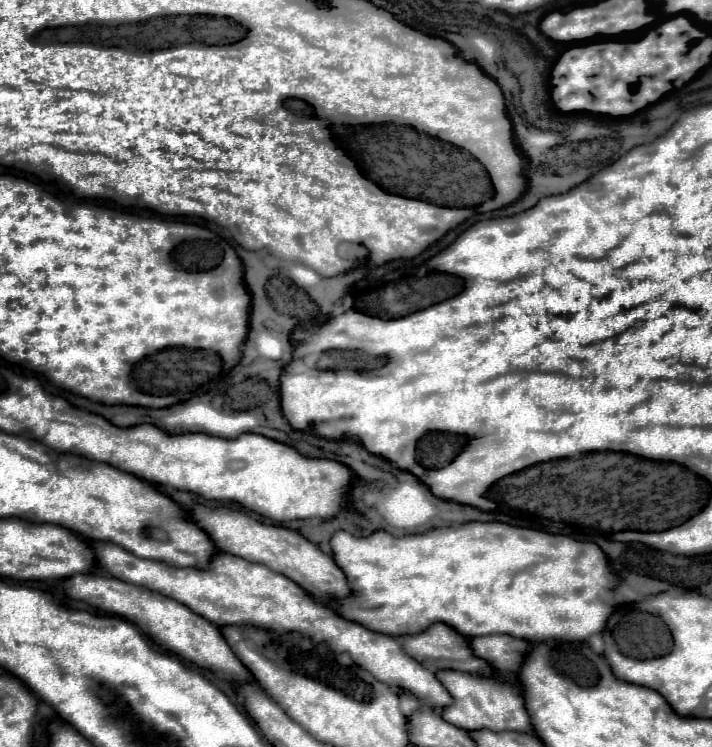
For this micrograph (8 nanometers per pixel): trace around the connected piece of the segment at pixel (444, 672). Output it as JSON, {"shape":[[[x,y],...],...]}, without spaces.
{"shape":[[[438,669],[436,677],[448,693],[452,693],[452,705],[440,709],[440,717],[460,729],[492,729],[492,731],[532,731],[530,717],[524,707],[522,691],[516,681],[502,677],[476,677],[472,673],[460,673],[456,669]]]}

